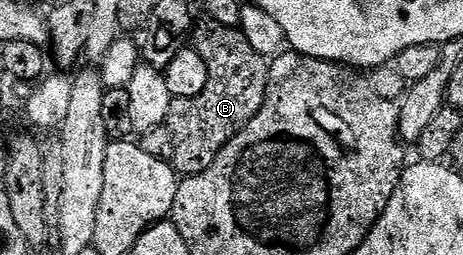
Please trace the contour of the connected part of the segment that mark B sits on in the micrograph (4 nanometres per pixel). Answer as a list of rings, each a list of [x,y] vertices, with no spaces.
[[[192,35],[191,39],[203,39],[203,47],[194,48],[201,54],[210,69],[209,85],[197,97],[172,100],[170,113],[167,115],[167,126],[174,137],[175,151],[171,160],[178,174],[182,176],[196,175],[212,167],[221,149],[225,147],[246,124],[260,111],[265,103],[265,93],[268,91],[268,58],[263,57],[249,45],[249,41],[239,47],[231,47],[231,43],[223,43],[223,47],[215,47],[215,39],[227,39],[227,35]]]

